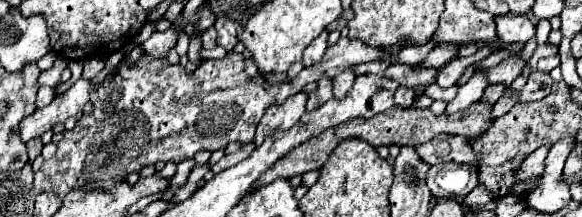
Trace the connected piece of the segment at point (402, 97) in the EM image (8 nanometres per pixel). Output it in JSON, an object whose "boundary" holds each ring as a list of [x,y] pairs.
{"boundary":[[[399,86],[397,92],[395,92],[395,106],[401,106],[401,108],[409,108],[415,100],[415,90],[411,88],[405,88],[405,86]]]}

